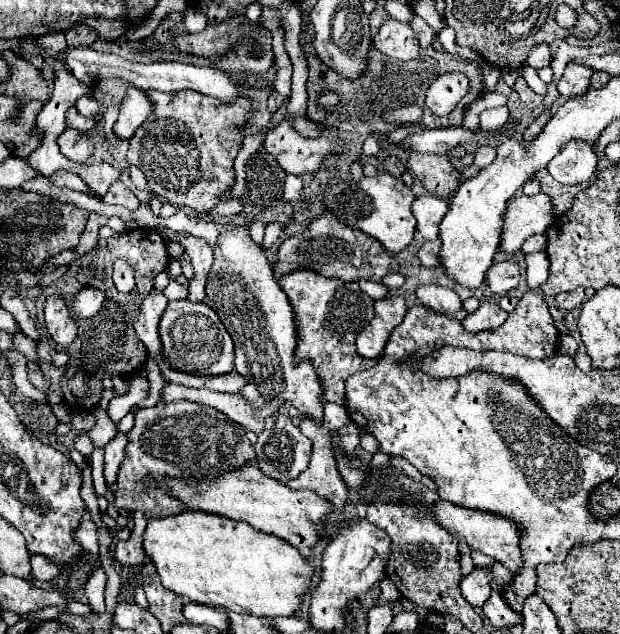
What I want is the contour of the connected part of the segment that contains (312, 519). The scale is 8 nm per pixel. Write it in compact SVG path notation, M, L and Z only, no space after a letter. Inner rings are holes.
M246 463L234 471L228 471L214 479L164 479L166 489L176 497L186 509L200 509L208 513L218 513L234 521L246 521L254 529L272 533L294 547L314 547L318 541L316 527L324 527L326 515L336 511L326 499L308 489L288 489L284 483L266 477L258 467Z

